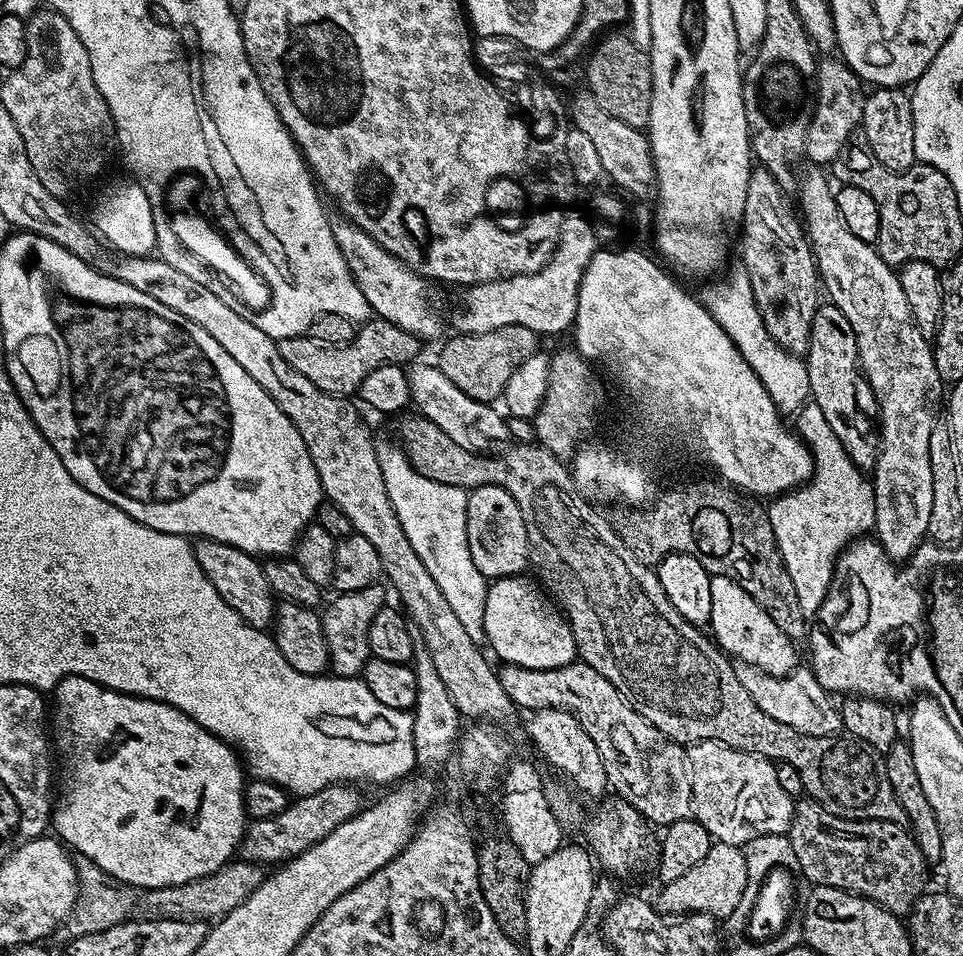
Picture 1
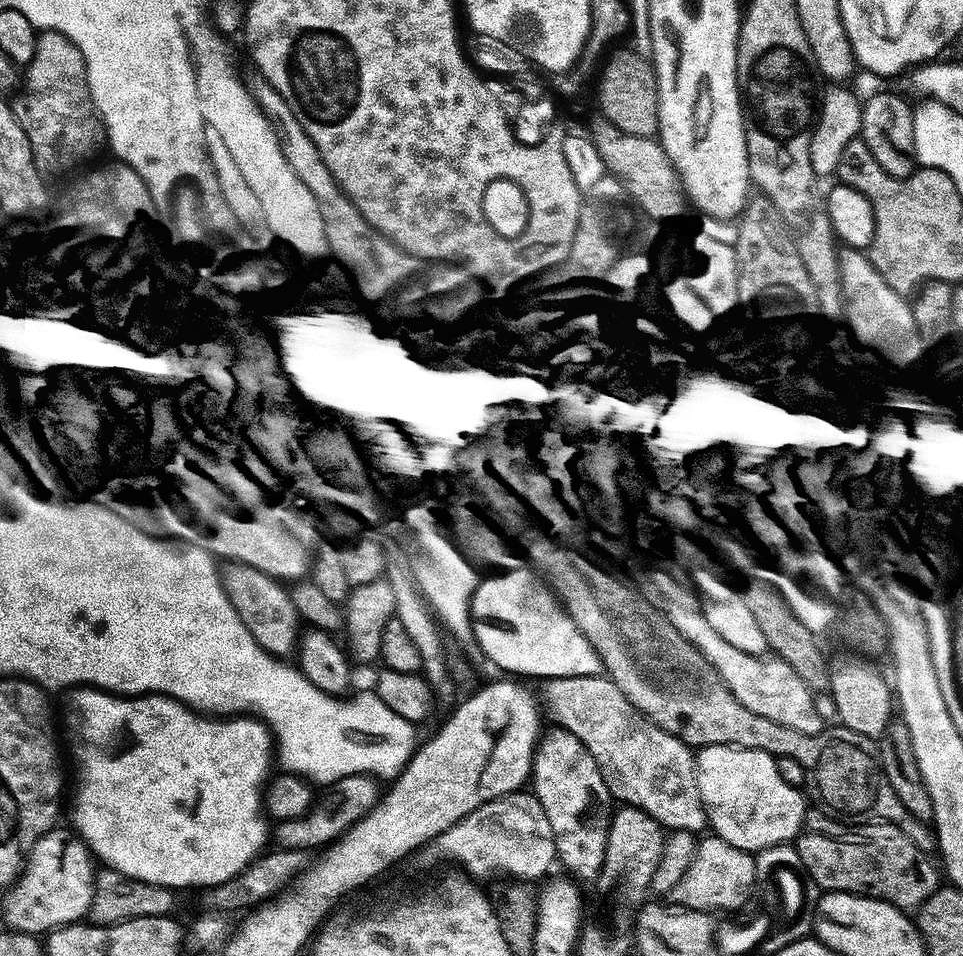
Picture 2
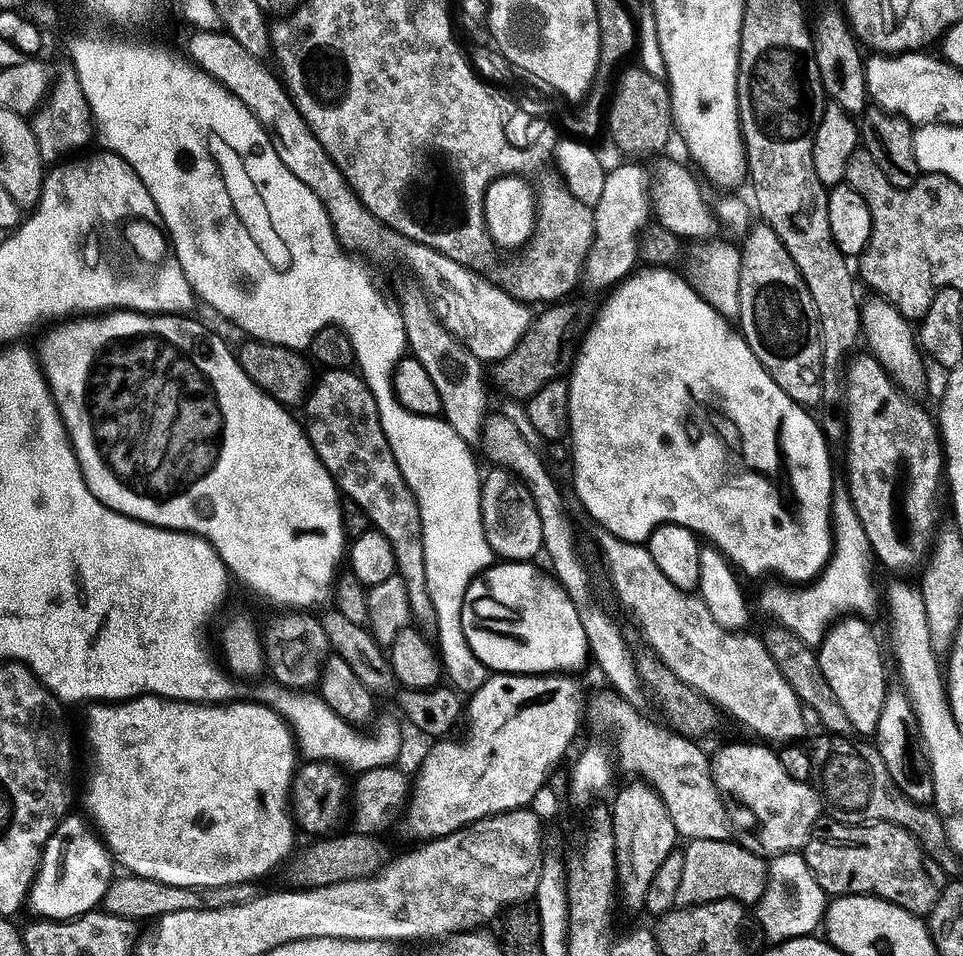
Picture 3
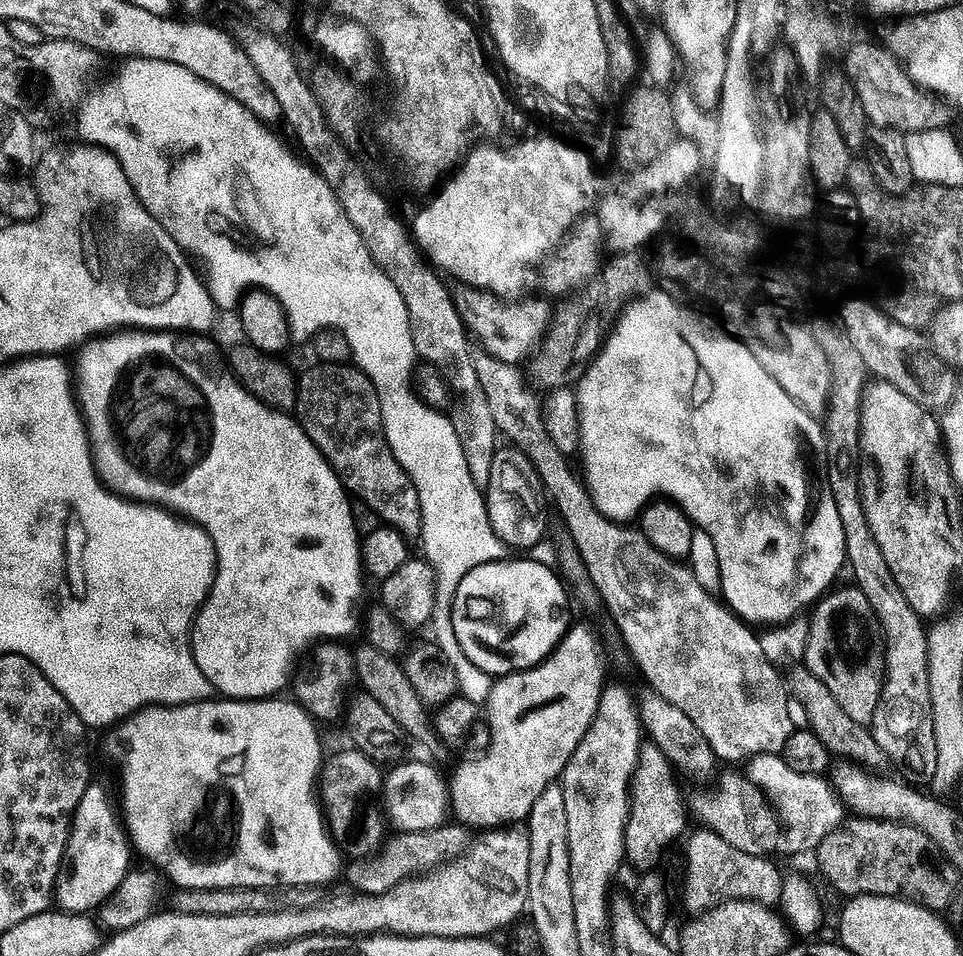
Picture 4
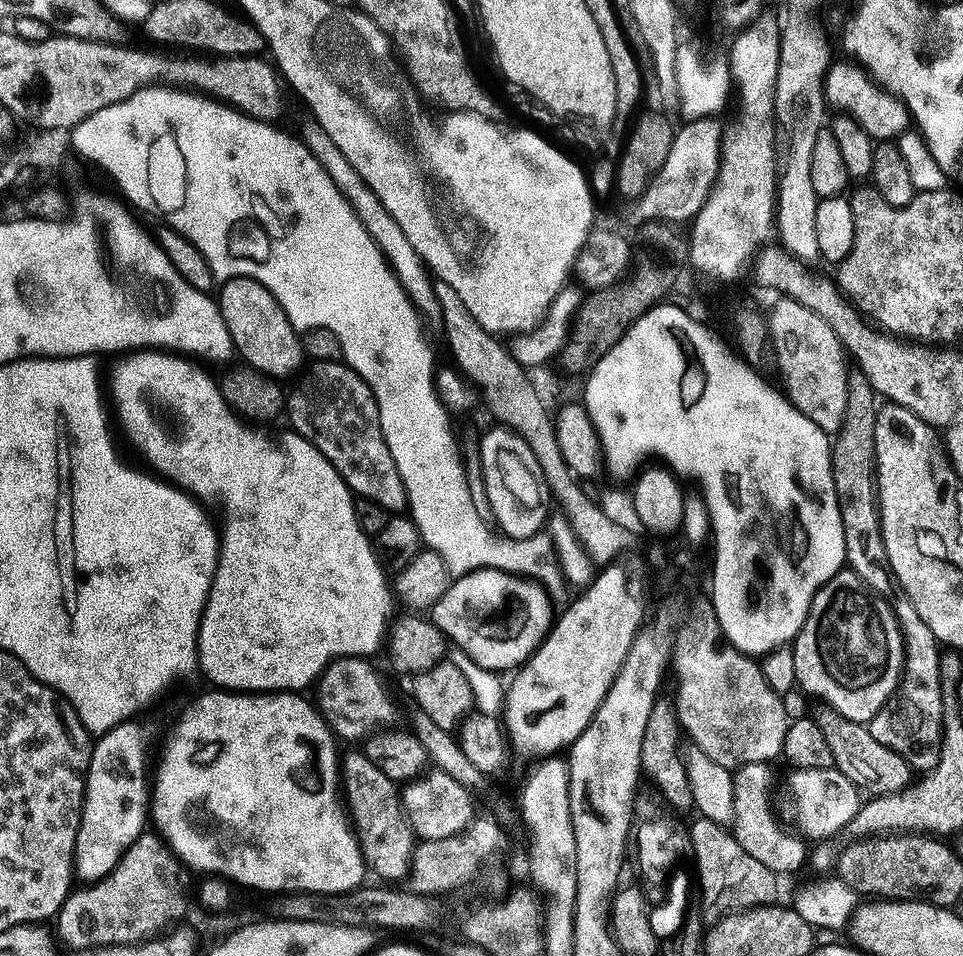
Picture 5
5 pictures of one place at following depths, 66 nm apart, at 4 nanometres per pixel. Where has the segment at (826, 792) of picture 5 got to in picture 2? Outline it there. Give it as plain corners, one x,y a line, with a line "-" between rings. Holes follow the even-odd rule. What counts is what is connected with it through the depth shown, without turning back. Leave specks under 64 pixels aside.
710,746
699,749
696,758
696,785
700,801
708,812
711,831
720,839
738,846
738,850
759,854
768,848
777,848
780,844
792,844
800,839
800,833
810,815
808,804
804,801
804,792
794,786
786,786
782,774
778,774
777,757
745,748
730,746

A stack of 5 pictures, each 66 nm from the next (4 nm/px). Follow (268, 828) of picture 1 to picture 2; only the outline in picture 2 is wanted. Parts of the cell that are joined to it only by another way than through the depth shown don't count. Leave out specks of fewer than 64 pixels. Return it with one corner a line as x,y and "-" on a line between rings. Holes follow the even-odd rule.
351,776
340,780
327,789
324,796
324,805
313,807
302,818
297,820
285,820
275,829
274,840
281,849
289,852
315,853
315,848
327,849
336,843
341,836
349,832
355,824
362,822
376,809
382,799
382,788
373,777

